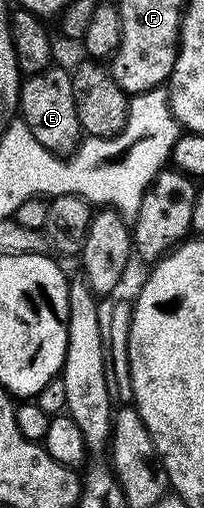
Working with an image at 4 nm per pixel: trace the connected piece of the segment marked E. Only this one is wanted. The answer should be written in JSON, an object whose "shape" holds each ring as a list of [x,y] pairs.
{"shape":[[[51,66],[40,73],[29,75],[19,85],[19,109],[21,121],[32,132],[32,136],[44,148],[63,156],[73,153],[81,141],[82,133],[76,104],[72,97],[71,71]]]}

